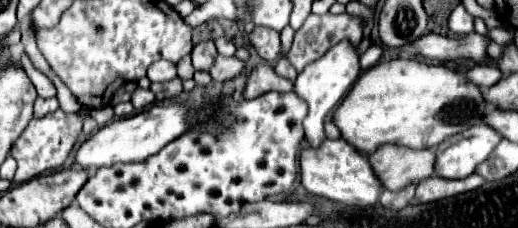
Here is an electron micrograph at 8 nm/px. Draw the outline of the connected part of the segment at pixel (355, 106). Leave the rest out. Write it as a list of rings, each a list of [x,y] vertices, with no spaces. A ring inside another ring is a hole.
[[[392,60],[392,62],[380,62],[366,70],[352,90],[346,94],[342,104],[336,108],[332,122],[338,126],[340,136],[350,142],[358,152],[370,154],[374,148],[382,144],[394,144],[394,146],[406,146],[412,150],[432,148],[446,140],[448,136],[454,136],[458,132],[464,132],[466,128],[480,124],[482,116],[486,112],[488,104],[482,102],[482,92],[474,88],[458,70],[448,70],[444,66],[426,64],[420,60]]]

